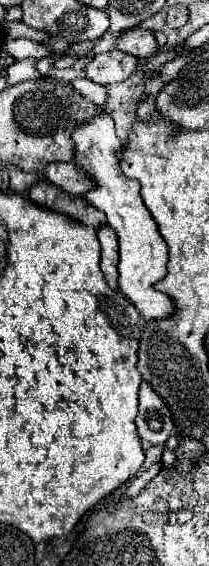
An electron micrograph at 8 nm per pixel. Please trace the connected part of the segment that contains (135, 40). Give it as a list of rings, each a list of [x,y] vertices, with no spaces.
[[[135,27],[135,29],[125,31],[119,37],[117,49],[125,51],[129,55],[135,55],[139,59],[143,59],[143,57],[153,55],[159,49],[159,45],[157,45],[157,39],[155,39],[155,35],[151,31],[141,29],[141,27]]]

